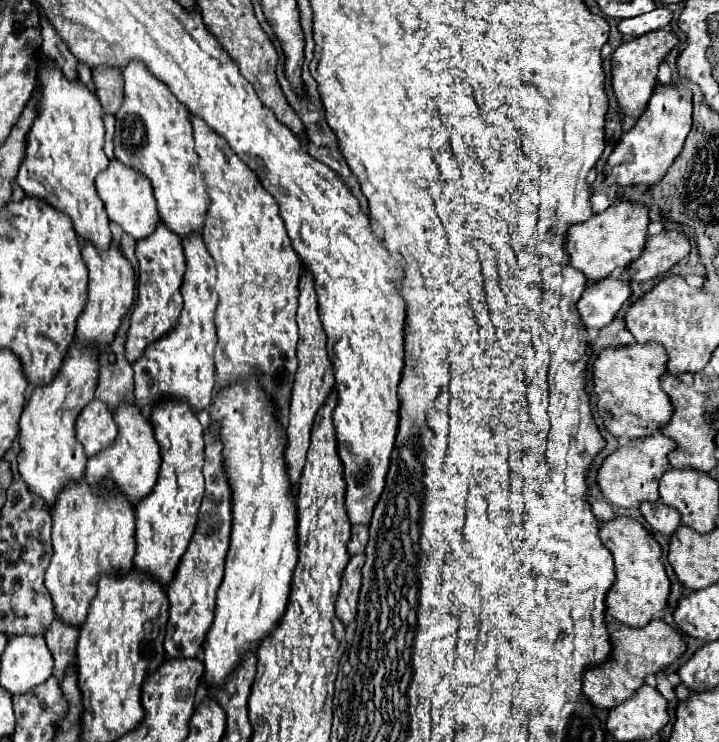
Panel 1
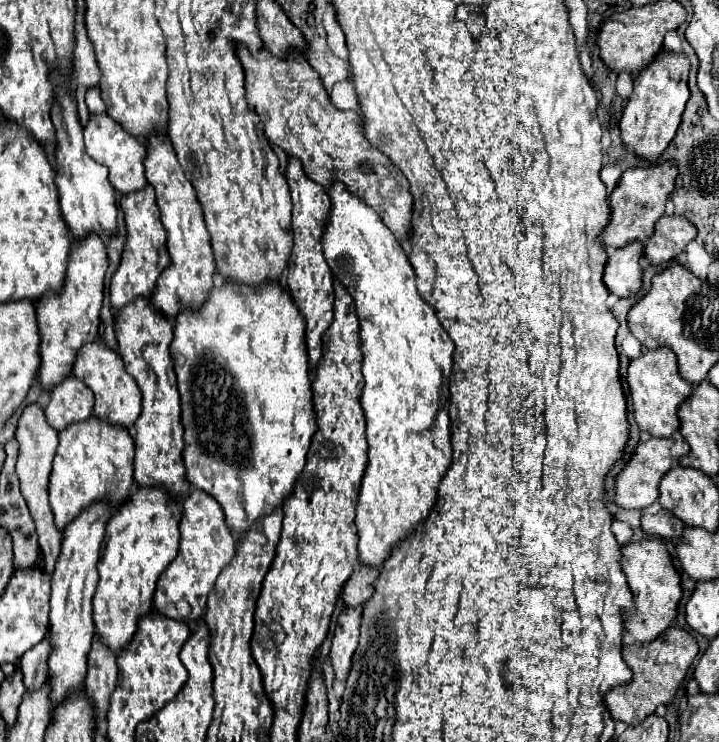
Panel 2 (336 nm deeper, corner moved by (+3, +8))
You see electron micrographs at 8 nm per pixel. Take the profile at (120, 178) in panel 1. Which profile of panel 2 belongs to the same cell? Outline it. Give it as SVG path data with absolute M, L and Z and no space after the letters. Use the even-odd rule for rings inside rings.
M107 113L103 115L91 115L89 123L85 127L85 147L87 153L97 161L103 163L109 169L109 181L113 187L123 195L135 189L143 189L147 185L145 169L143 169L143 157L145 157L145 145L131 133L127 133L113 117Z

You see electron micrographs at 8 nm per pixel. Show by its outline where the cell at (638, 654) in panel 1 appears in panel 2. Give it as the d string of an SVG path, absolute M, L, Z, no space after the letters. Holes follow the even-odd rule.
M669 627L651 643L625 645L623 659L633 671L633 683L615 687L605 695L607 709L615 721L623 721L627 725L639 725L645 717L653 715L659 705L669 705L685 679L687 669L691 667L695 655L699 653L695 637L679 627Z

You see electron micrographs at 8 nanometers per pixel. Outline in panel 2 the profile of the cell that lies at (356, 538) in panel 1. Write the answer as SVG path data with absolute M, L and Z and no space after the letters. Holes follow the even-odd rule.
M361 565L345 583L343 587L343 601L347 607L363 607L369 597L373 597L373 583L377 579L375 569L369 569L365 565Z

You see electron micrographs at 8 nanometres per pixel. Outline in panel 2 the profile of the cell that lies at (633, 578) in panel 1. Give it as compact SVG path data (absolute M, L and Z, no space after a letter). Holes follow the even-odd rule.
M645 539L641 543L625 545L621 557L621 567L633 593L635 611L627 617L627 631L639 643L651 643L657 639L677 617L677 605L681 599L681 579L673 567L667 547L659 539Z

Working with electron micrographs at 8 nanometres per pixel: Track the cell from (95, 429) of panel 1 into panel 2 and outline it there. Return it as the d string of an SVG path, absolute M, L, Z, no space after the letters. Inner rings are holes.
M73 375L55 385L49 395L51 401L45 407L45 417L55 431L63 431L67 425L85 421L93 415L93 393Z

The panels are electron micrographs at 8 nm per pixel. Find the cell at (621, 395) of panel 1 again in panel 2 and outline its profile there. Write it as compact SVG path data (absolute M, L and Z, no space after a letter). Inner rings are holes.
M667 347L645 351L639 359L629 363L627 385L631 389L633 415L639 429L647 431L653 437L671 437L679 429L677 409L693 393L693 387L679 375L675 353Z

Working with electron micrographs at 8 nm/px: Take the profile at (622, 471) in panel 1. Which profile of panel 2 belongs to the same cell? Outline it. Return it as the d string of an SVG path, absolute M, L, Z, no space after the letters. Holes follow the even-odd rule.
M679 433L671 435L669 439L651 437L649 441L639 443L635 449L635 455L625 463L623 471L615 479L615 487L617 487L615 503L623 509L645 509L645 507L653 505L659 497L661 477L679 461L679 457L683 457L687 453L689 453L689 445Z

